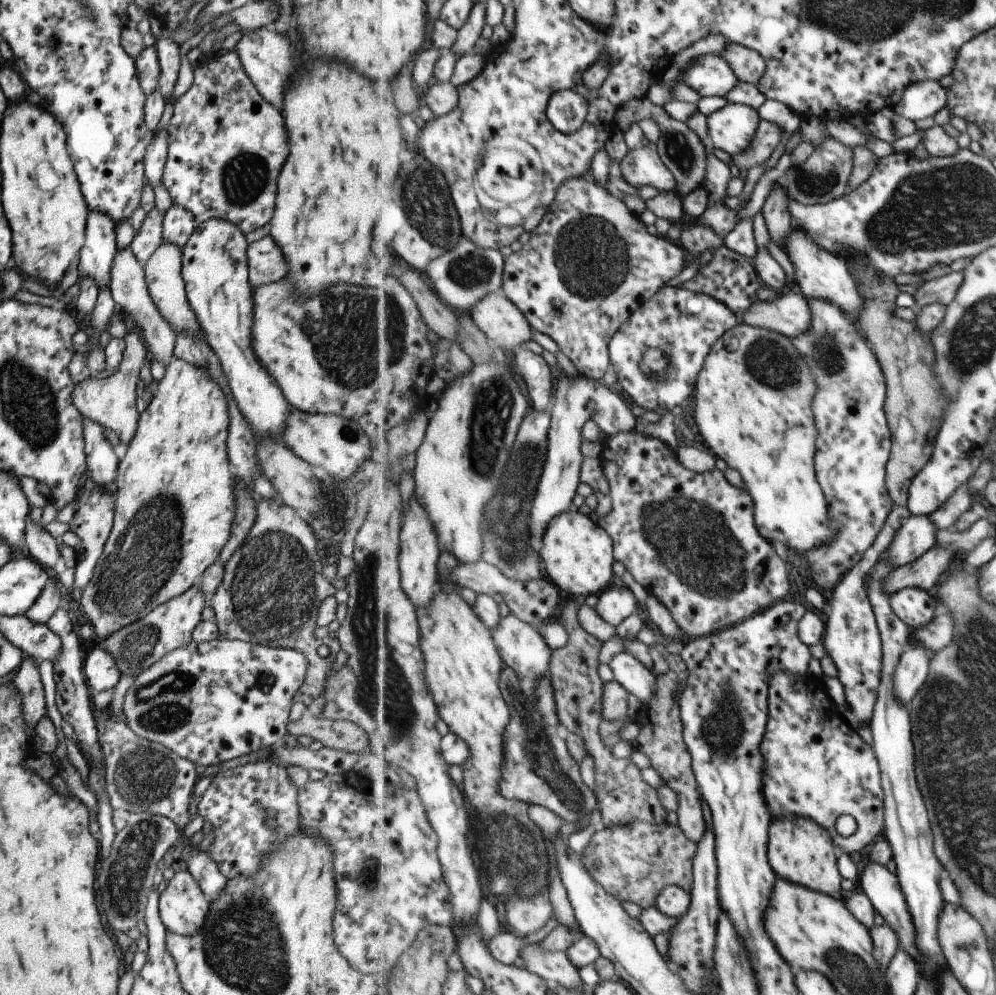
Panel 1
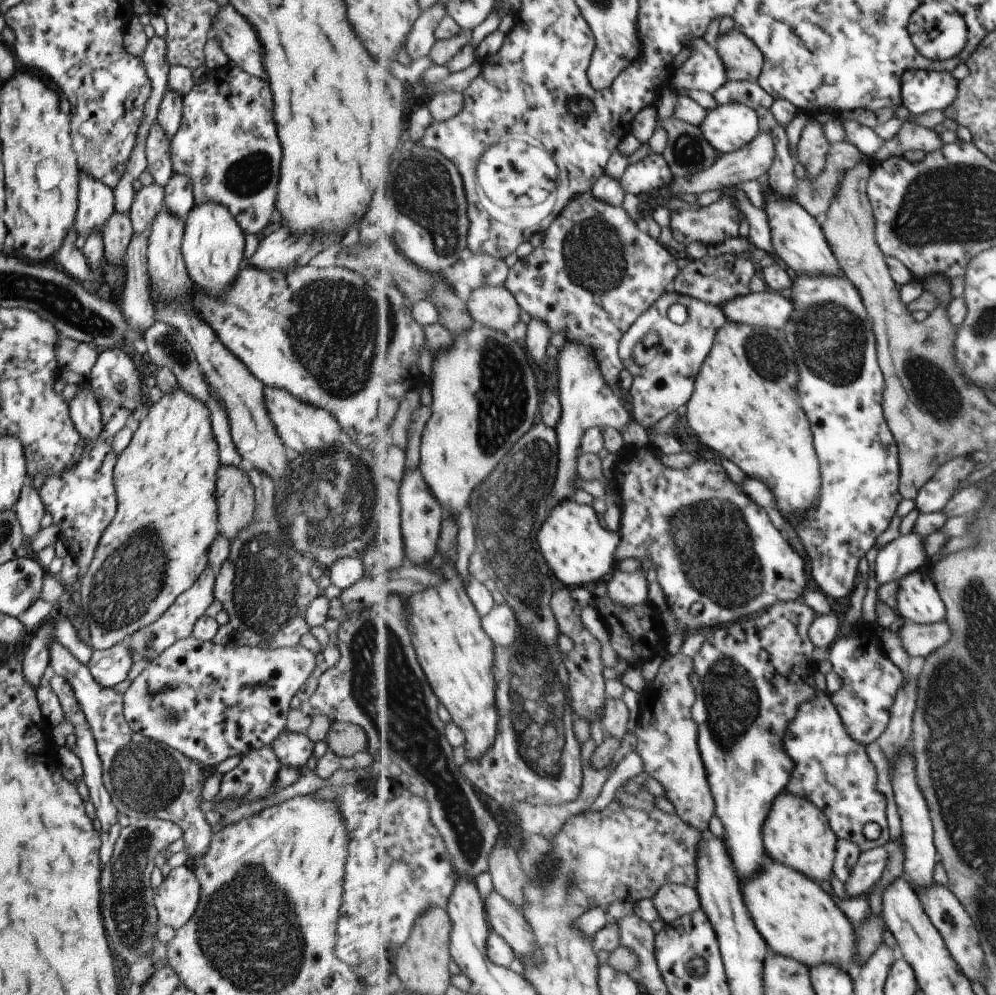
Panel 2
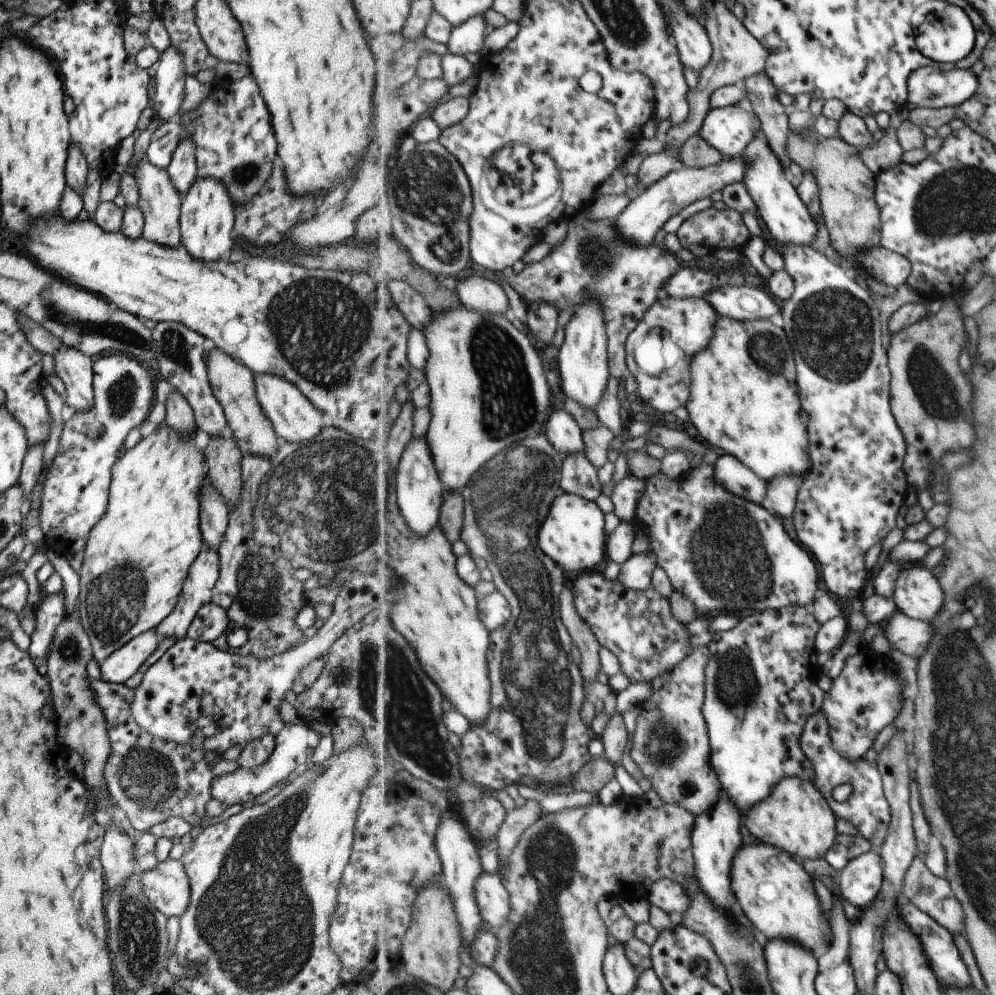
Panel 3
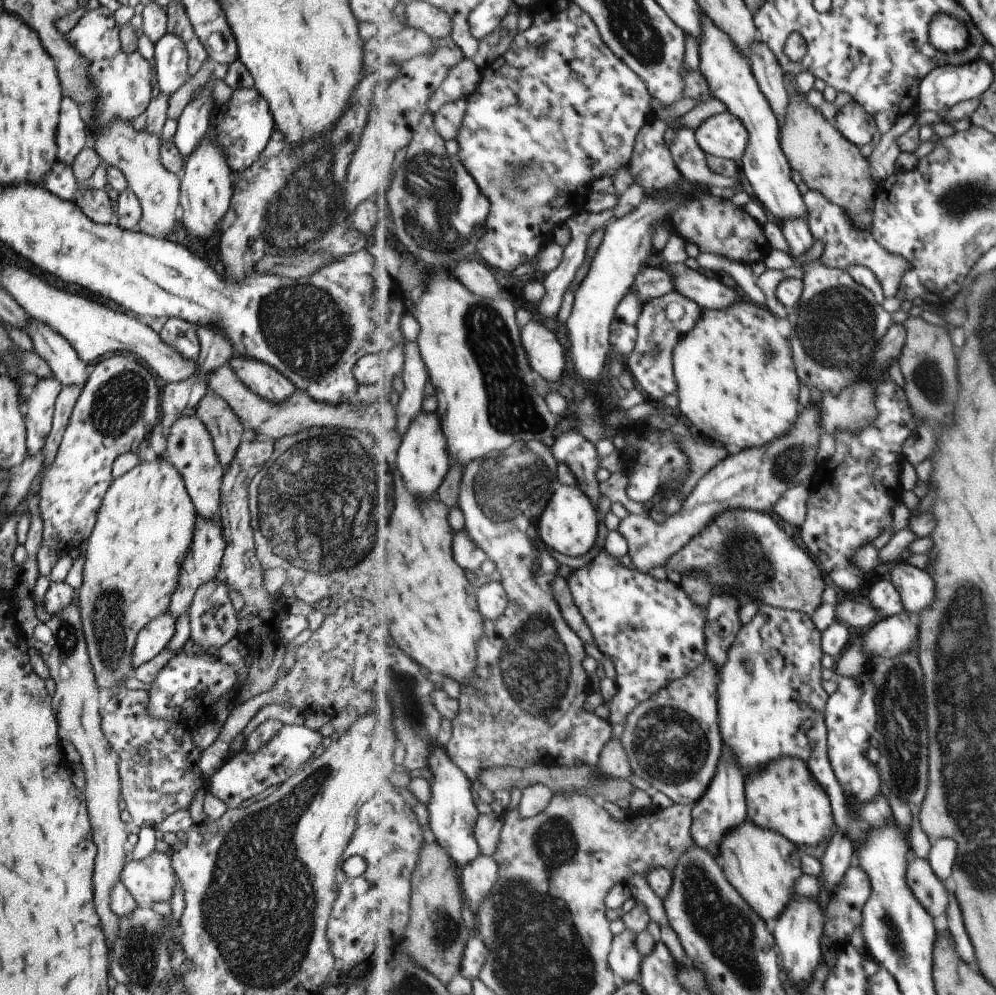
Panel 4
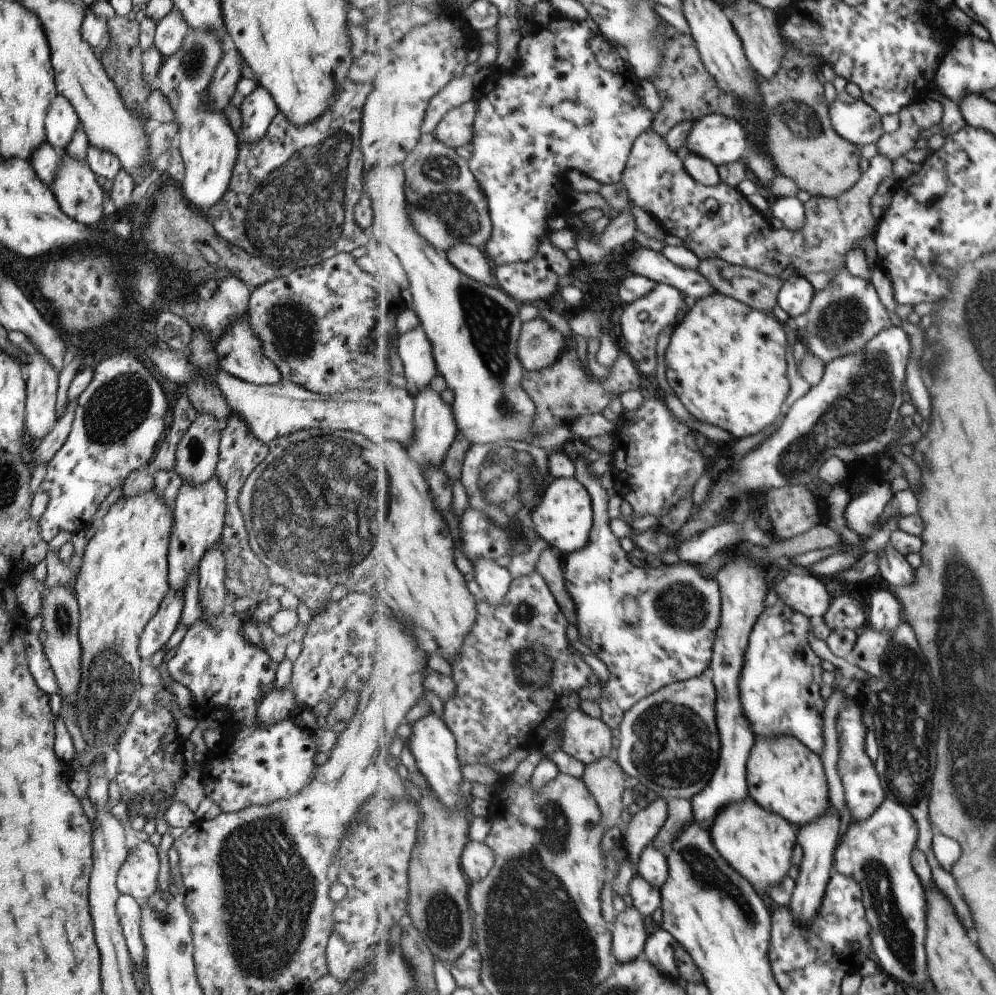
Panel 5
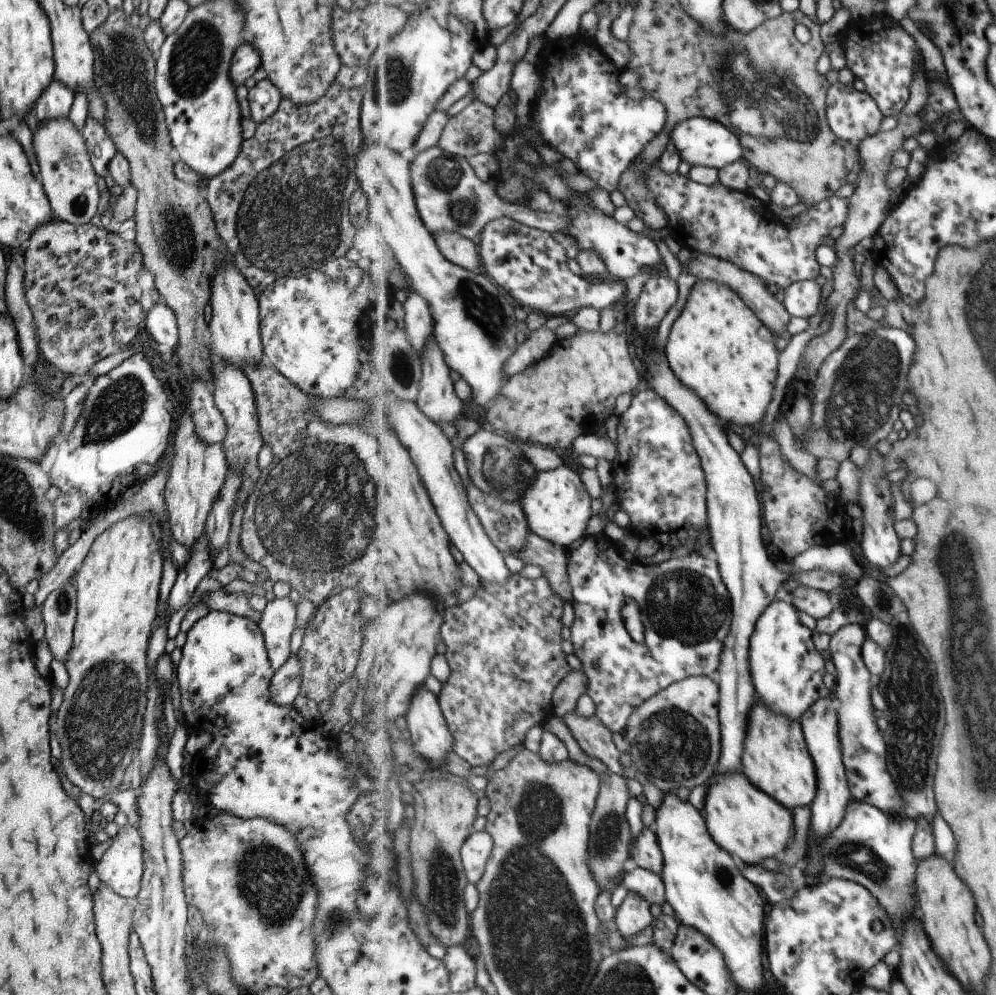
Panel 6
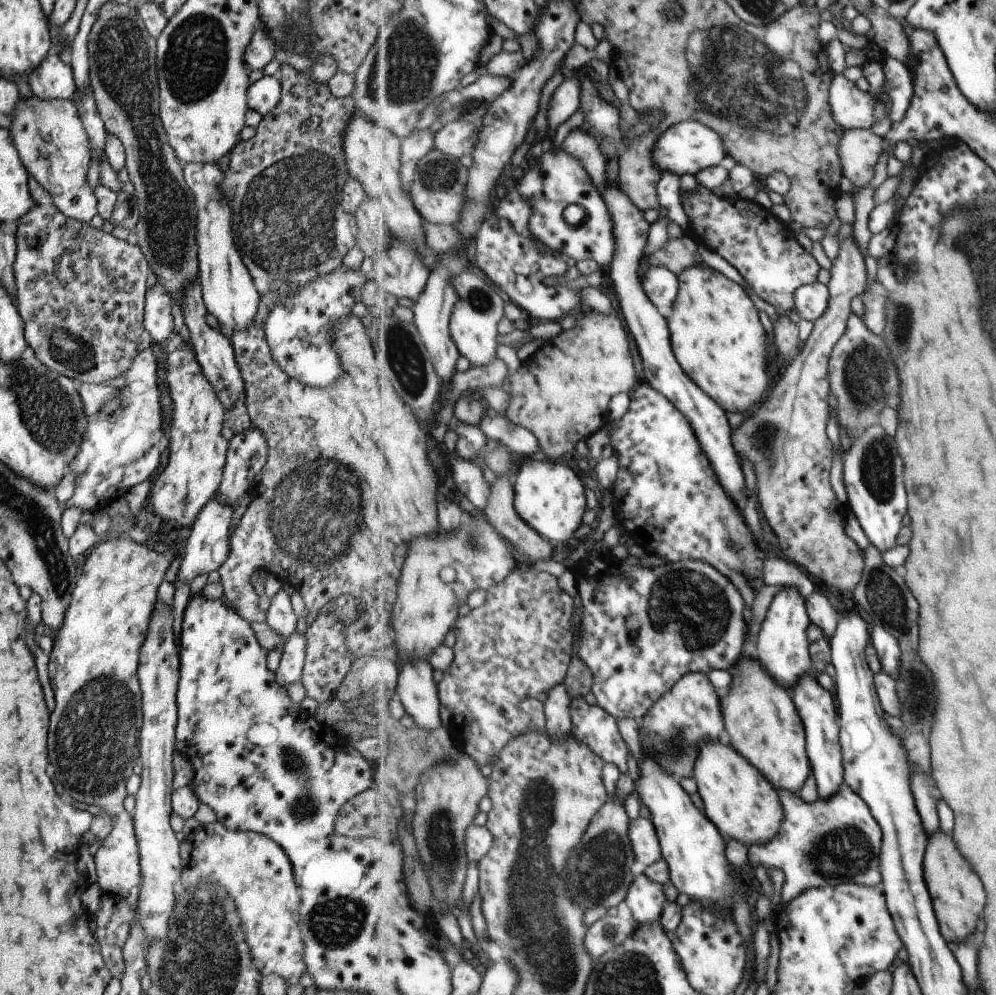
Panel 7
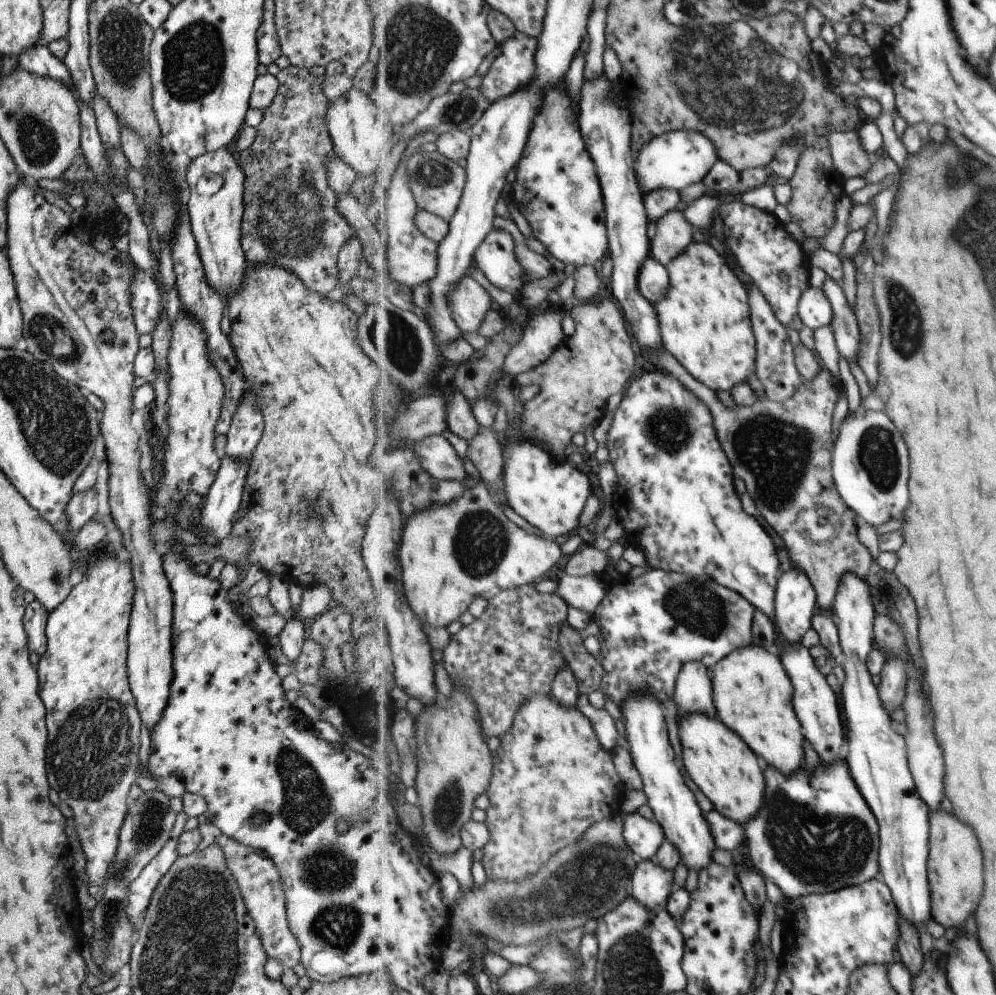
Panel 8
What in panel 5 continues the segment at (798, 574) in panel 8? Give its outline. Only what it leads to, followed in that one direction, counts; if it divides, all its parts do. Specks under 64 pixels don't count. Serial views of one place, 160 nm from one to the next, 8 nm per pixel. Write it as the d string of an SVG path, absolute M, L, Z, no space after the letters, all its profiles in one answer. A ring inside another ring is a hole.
M783 600L768 607L752 630L740 689L745 714L757 734L794 736L813 752L823 754L822 712L827 706L821 694L823 660L809 644L809 632L815 623Z

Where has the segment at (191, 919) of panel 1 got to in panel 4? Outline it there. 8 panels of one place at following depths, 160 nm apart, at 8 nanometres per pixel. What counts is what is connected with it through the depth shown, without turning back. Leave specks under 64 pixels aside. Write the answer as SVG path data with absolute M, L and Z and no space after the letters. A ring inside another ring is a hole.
M153 849L144 858L124 863L118 880L139 906L168 902L177 881L170 862L171 858Z

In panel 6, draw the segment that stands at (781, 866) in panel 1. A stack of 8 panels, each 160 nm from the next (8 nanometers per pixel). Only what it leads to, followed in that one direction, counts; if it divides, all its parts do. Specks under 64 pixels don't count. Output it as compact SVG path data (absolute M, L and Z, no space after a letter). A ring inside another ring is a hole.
M756 702L753 706L753 712L749 716L749 730L747 730L747 742L745 742L745 776L757 786L761 784L761 790L769 796L777 798L787 808L793 810L801 806L811 806L817 798L819 792L820 777L817 774L817 764L809 752L808 741L804 736L804 728L801 722L793 722L785 714L777 714L771 708L767 708L763 702Z

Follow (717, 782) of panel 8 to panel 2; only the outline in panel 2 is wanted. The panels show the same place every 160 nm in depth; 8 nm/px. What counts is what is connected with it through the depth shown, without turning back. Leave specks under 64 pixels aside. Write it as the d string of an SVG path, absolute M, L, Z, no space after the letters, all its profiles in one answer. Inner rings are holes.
M768 857L765 868L743 884L743 896L753 922L773 950L803 960L811 968L821 963L833 963L858 977L861 969L856 964L856 926L817 881Z

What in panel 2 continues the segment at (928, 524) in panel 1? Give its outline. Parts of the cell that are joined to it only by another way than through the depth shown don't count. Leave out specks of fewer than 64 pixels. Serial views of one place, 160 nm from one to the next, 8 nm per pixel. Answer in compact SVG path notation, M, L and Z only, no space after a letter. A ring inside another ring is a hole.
M910 532L899 536L879 550L874 568L874 576L881 584L900 581L912 572L922 570L927 553L924 538Z

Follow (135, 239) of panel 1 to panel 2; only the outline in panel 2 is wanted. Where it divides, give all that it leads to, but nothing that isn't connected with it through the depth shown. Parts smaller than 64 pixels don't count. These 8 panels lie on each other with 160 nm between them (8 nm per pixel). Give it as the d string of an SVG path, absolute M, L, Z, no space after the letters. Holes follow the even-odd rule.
M151 183L132 194L132 203L127 212L133 233L148 232L154 214L163 208L164 188Z

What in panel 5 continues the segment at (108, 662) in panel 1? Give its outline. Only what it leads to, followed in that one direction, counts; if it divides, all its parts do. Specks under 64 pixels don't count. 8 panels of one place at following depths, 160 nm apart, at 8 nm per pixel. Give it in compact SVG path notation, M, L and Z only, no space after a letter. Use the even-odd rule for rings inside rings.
M166 589L158 604L158 609L145 624L138 638L138 655L142 662L149 662L151 656L166 645L167 640L180 622L182 600L181 591Z

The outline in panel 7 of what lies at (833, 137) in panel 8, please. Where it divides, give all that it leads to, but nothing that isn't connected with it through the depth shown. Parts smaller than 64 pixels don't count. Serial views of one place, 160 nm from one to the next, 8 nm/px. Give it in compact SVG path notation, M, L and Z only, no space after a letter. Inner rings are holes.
M869 129L845 130L839 144L839 156L845 176L852 181L852 192L858 191L873 180L875 166L886 151L885 138Z

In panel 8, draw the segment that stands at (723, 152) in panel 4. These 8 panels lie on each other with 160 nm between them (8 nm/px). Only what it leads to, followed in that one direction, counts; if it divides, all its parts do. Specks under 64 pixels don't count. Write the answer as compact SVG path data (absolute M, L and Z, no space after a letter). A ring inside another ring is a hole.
M680 130L671 131L650 140L643 147L635 159L635 169L640 186L645 195L653 191L683 190L688 186L696 185L712 171L713 165L720 159L713 141L706 135L697 131Z

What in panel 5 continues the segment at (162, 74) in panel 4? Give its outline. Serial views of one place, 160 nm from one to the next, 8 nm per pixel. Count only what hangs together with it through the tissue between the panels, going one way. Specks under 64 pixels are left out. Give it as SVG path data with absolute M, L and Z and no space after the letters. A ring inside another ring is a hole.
M169 11L156 22L152 44L157 47L163 60L179 48L188 31L188 24L179 13Z

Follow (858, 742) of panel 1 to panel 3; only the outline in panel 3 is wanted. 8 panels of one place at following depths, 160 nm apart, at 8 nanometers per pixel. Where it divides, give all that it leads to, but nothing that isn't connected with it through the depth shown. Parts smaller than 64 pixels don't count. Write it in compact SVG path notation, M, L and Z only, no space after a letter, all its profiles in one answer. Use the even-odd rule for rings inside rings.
M821 710L808 720L802 737L802 750L813 761L816 768L816 778L812 781L821 789L825 798L829 801L838 819L847 819L852 822L858 831L879 850L888 838L888 832L892 828L892 805L884 793L884 777L878 764L867 760L853 761L845 758L837 752L830 735L830 724L825 713ZM852 784L853 790L846 801L837 802L833 798L833 792L837 786Z

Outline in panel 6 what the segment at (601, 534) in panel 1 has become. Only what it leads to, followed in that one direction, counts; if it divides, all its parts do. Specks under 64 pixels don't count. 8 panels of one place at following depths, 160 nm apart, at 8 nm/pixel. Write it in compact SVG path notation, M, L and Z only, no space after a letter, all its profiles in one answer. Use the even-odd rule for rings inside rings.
M521 461L521 466L525 466L525 472L516 476L514 487L519 486L519 476L537 476L533 486L529 486L522 493L522 508L527 516L527 523L533 533L553 544L570 551L581 544L587 536L589 522L593 518L591 512L591 499L588 489L585 487L582 478L569 466L562 466L557 470L537 472L534 465Z

